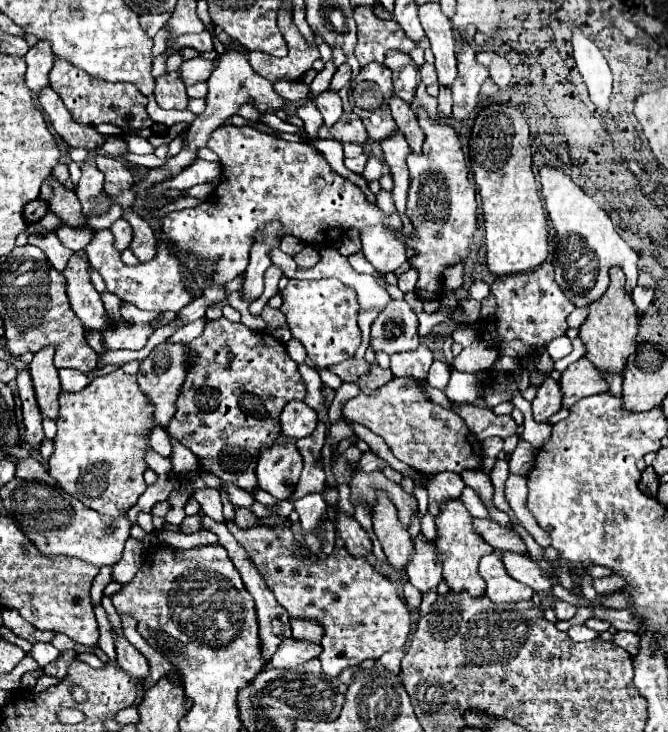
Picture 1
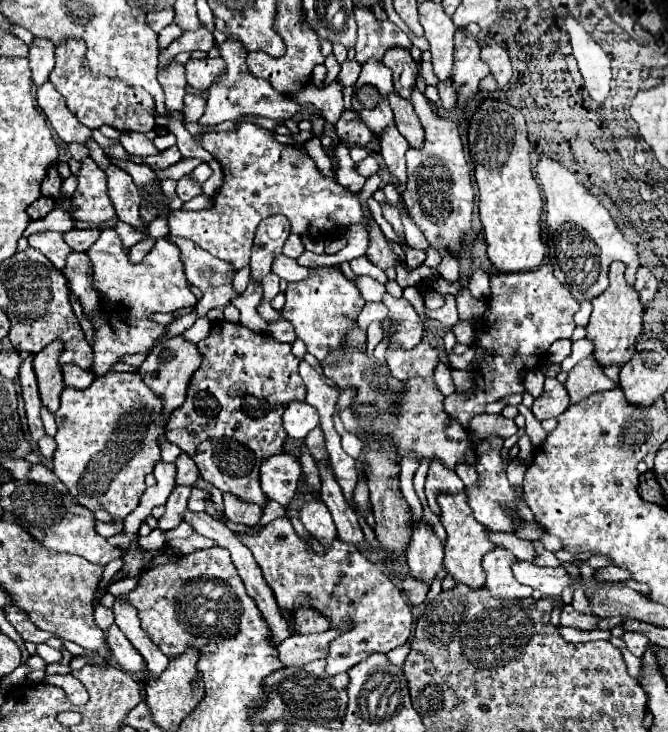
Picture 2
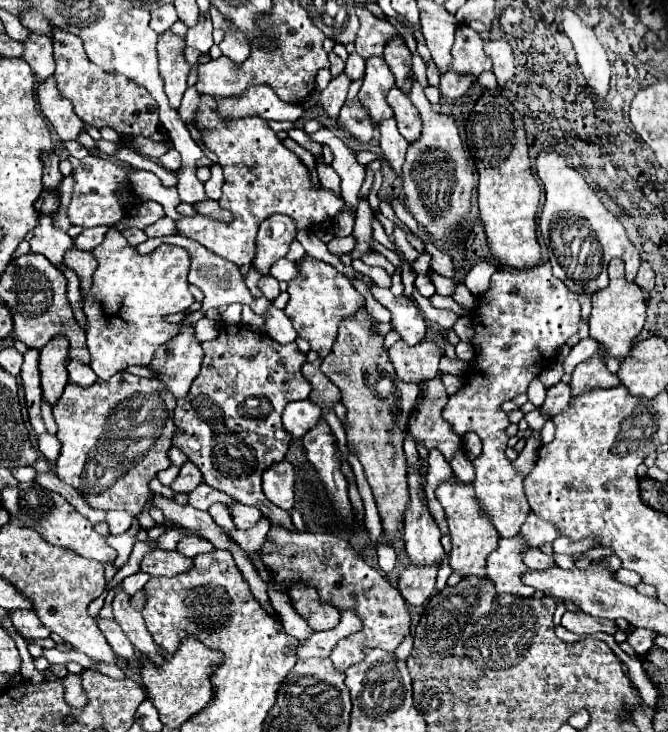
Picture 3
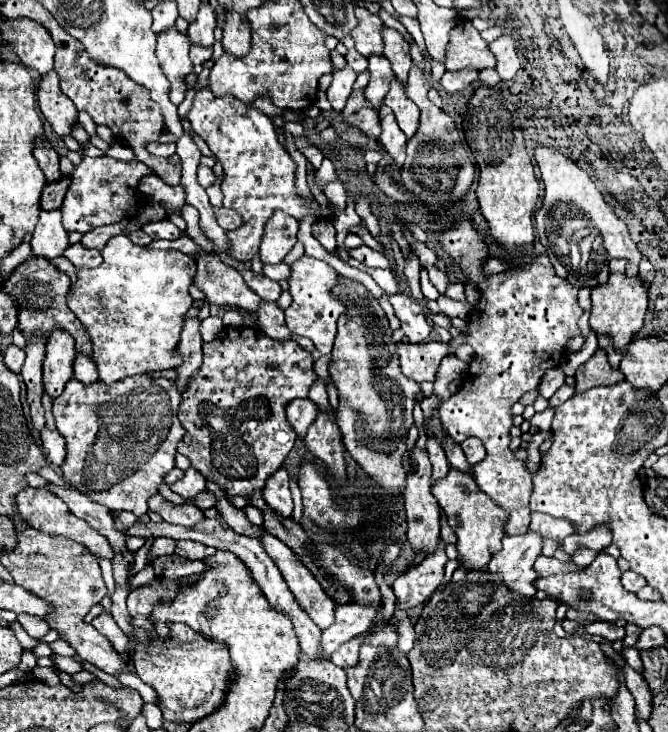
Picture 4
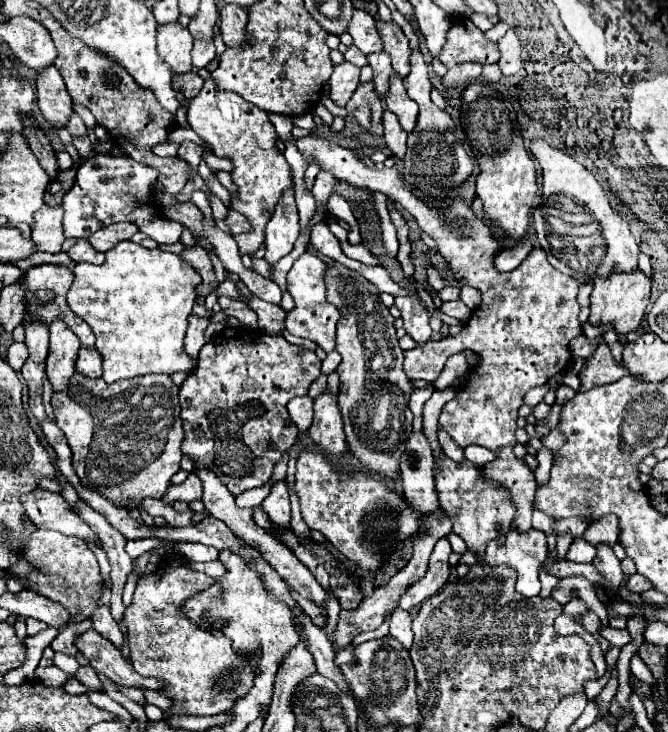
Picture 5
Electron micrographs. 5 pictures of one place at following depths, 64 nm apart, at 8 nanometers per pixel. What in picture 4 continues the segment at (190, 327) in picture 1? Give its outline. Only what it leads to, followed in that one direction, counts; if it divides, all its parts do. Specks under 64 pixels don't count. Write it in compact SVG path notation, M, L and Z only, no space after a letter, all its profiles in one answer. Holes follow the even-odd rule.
M209 316L202 320L200 332L204 342L210 342L223 330L222 319L217 316Z

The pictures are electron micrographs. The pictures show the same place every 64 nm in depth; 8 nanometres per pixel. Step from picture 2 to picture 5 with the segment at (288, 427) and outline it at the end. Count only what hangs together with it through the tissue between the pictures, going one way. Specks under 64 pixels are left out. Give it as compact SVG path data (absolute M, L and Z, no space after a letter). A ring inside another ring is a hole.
M300 396L300 398L292 398L288 402L288 412L292 422L300 428L300 430L308 430L312 426L312 398L310 396Z

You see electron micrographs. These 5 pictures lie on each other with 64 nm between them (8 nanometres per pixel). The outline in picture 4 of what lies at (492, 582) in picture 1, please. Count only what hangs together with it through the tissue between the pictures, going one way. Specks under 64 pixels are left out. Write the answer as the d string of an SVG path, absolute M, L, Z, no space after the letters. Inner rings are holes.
M528 530L522 536L504 536L502 550L496 552L488 564L492 574L500 574L510 590L520 596L534 596L534 562L542 554L542 536Z

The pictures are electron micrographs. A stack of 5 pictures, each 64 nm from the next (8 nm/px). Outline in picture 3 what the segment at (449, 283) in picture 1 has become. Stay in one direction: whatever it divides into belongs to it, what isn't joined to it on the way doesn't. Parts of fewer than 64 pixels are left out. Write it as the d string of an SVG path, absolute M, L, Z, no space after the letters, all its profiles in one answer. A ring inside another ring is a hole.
M426 242L426 250L430 252L432 256L432 262L430 262L430 268L436 272L436 274L442 274L446 278L454 278L454 266L452 266L452 260L448 254L440 252L436 246L432 246L430 242Z

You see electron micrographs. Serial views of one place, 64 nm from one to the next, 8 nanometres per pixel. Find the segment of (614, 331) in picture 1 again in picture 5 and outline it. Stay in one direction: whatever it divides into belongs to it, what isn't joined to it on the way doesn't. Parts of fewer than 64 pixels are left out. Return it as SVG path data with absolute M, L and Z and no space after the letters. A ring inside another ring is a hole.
M632 270L628 274L618 274L610 272L606 278L596 278L594 280L594 290L590 294L590 324L594 326L606 326L612 324L620 336L626 336L628 332L636 330L642 322L642 316L648 306L652 290L652 278L646 276L642 270Z

